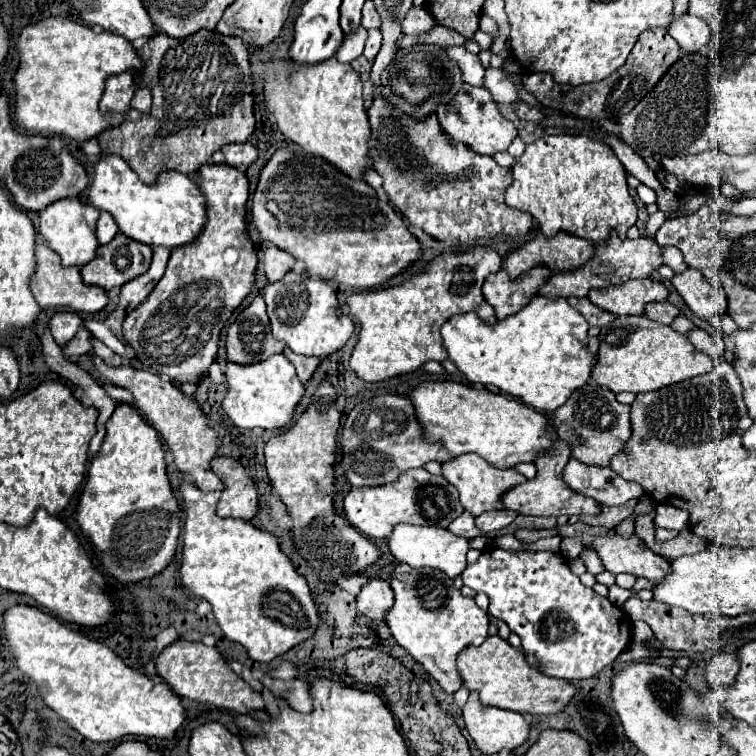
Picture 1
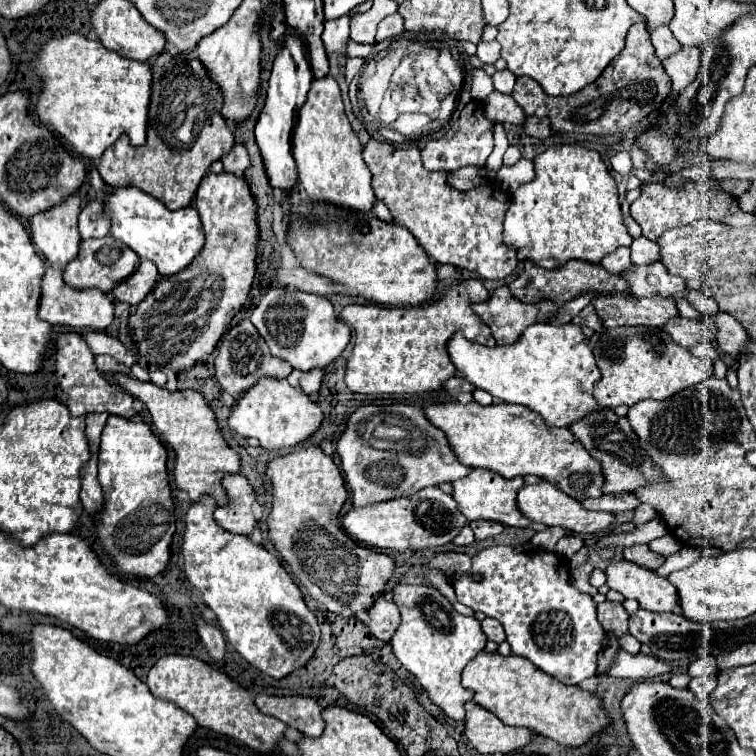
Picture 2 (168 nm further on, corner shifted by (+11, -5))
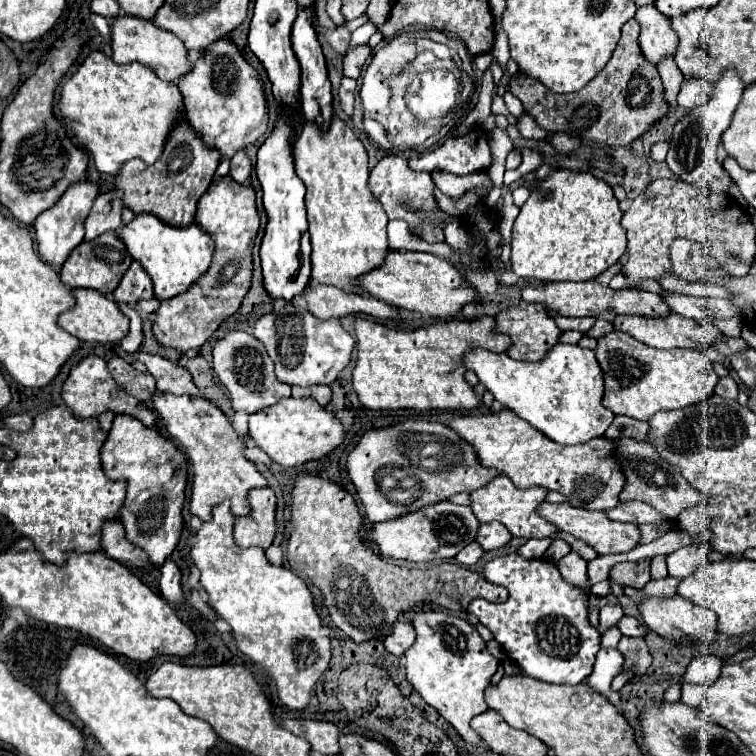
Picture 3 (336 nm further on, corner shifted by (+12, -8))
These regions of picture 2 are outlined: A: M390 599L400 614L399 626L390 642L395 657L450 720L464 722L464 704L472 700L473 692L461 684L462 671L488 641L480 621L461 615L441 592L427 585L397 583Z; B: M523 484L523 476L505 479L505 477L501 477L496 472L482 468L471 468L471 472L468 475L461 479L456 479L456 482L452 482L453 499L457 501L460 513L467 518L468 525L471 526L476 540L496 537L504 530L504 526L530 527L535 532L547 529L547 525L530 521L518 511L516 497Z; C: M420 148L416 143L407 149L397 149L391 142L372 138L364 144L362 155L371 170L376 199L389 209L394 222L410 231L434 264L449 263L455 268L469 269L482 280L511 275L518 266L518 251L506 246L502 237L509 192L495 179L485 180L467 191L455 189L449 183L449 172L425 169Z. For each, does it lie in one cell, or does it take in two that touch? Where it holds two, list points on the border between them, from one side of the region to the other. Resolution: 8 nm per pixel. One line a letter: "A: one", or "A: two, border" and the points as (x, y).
A: one
B: two, border (468, 522), (475, 519), (487, 519), (500, 522), (503, 526)
C: one

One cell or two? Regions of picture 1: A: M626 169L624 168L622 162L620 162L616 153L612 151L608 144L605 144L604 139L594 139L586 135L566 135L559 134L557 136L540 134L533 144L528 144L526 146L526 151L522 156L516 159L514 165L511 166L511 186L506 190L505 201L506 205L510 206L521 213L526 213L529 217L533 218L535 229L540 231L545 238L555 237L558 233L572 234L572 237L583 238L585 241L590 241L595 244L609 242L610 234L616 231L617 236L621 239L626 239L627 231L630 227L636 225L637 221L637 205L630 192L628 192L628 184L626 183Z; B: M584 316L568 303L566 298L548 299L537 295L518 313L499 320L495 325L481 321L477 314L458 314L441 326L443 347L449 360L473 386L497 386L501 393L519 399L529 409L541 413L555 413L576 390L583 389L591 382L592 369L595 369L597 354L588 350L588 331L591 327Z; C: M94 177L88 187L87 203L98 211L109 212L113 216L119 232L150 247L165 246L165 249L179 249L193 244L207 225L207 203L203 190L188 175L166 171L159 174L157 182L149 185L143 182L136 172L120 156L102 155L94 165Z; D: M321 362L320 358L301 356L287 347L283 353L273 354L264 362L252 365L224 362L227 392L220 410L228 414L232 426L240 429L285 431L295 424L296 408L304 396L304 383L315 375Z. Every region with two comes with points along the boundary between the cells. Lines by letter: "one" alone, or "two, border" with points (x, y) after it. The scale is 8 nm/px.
A: one
B: one
C: one
D: two, border (283, 352), (283, 355), (293, 366), (297, 377), (303, 383)

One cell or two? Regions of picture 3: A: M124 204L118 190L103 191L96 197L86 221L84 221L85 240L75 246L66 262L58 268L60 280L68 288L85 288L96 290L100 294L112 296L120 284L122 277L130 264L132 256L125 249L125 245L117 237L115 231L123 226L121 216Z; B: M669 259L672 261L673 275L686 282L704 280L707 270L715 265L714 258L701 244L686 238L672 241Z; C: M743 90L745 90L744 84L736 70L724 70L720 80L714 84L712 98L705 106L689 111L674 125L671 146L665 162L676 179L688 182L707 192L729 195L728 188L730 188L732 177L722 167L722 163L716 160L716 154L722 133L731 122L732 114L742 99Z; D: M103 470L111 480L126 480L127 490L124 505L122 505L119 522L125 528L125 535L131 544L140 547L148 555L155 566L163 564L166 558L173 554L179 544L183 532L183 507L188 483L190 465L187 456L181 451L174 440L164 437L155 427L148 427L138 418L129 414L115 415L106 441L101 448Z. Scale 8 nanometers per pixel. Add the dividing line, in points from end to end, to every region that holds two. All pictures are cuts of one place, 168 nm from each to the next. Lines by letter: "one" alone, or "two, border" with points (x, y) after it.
A: two, border (114, 231), (106, 231), (93, 239), (85, 240)
B: one
C: one
D: one

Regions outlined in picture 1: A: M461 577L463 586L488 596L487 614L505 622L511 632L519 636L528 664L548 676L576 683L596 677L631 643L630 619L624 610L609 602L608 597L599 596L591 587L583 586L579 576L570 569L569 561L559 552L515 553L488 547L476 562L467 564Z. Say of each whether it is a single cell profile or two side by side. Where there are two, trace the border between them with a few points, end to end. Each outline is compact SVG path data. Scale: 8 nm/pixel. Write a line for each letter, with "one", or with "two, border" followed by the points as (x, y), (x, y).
A: one

